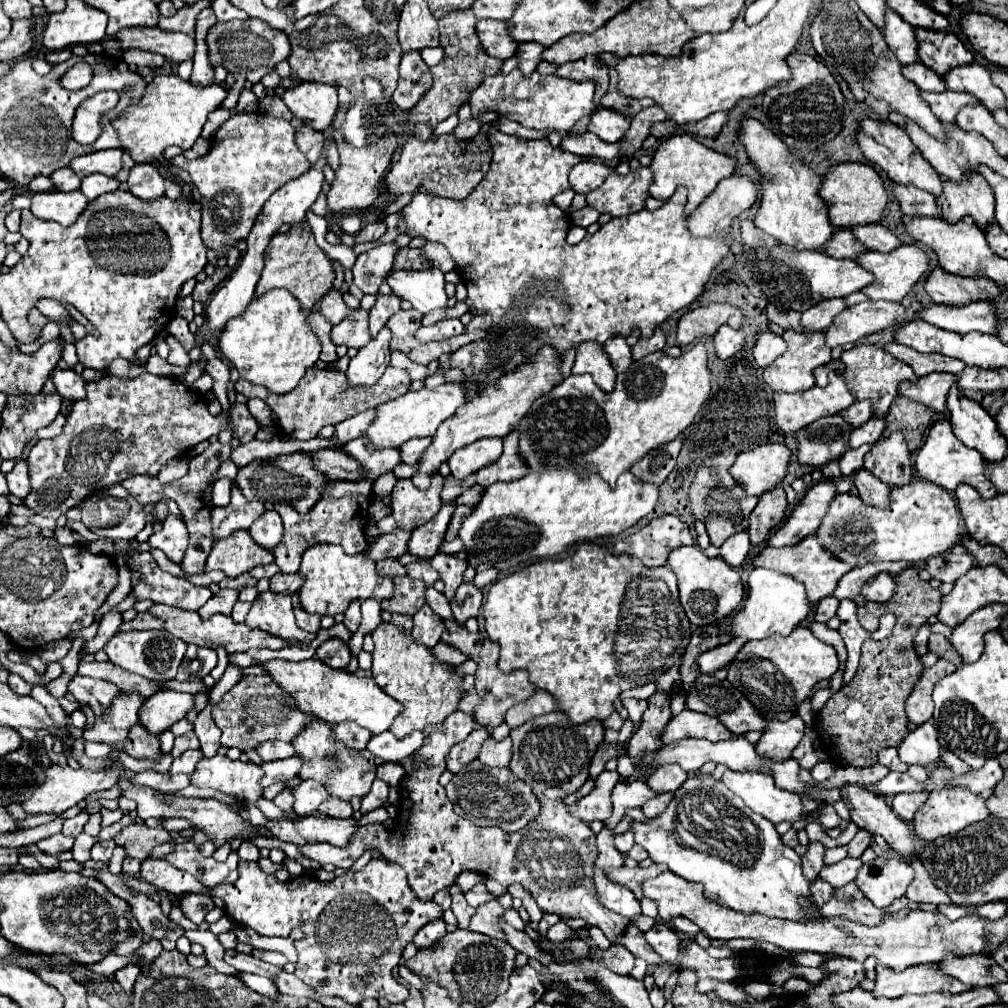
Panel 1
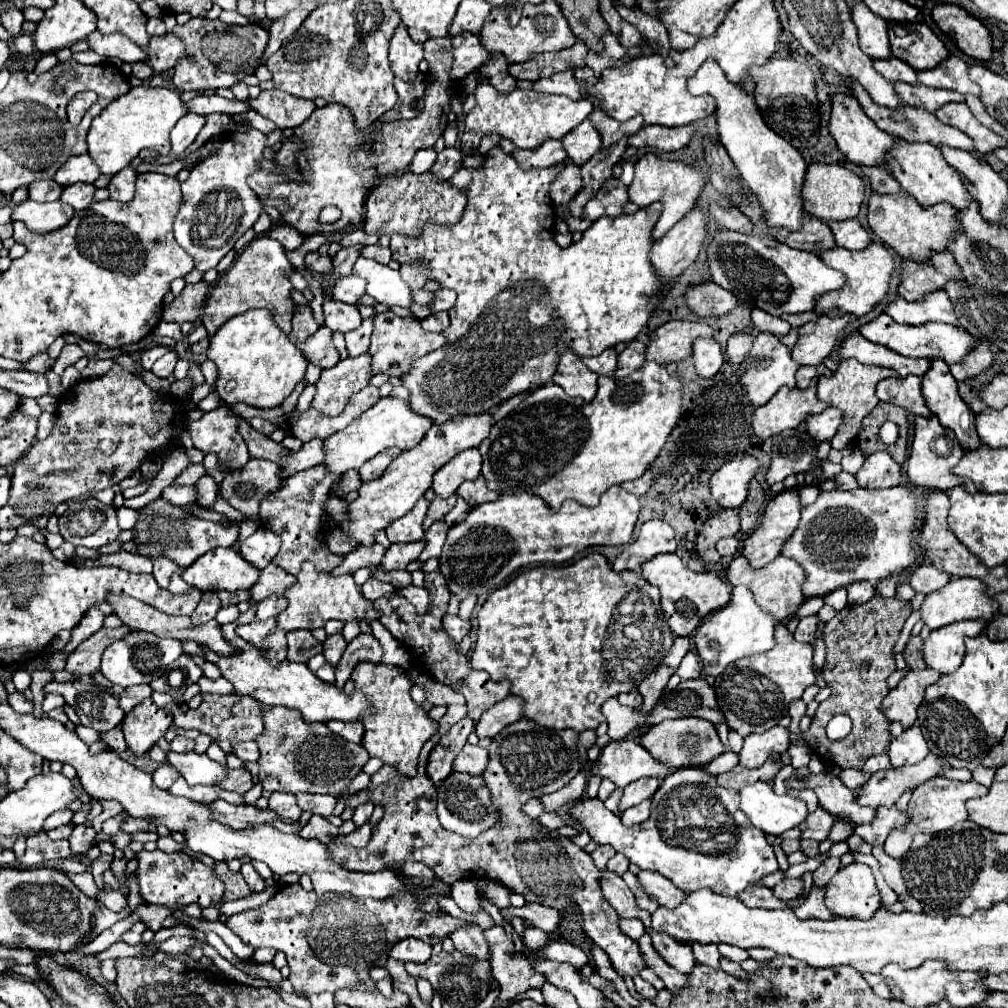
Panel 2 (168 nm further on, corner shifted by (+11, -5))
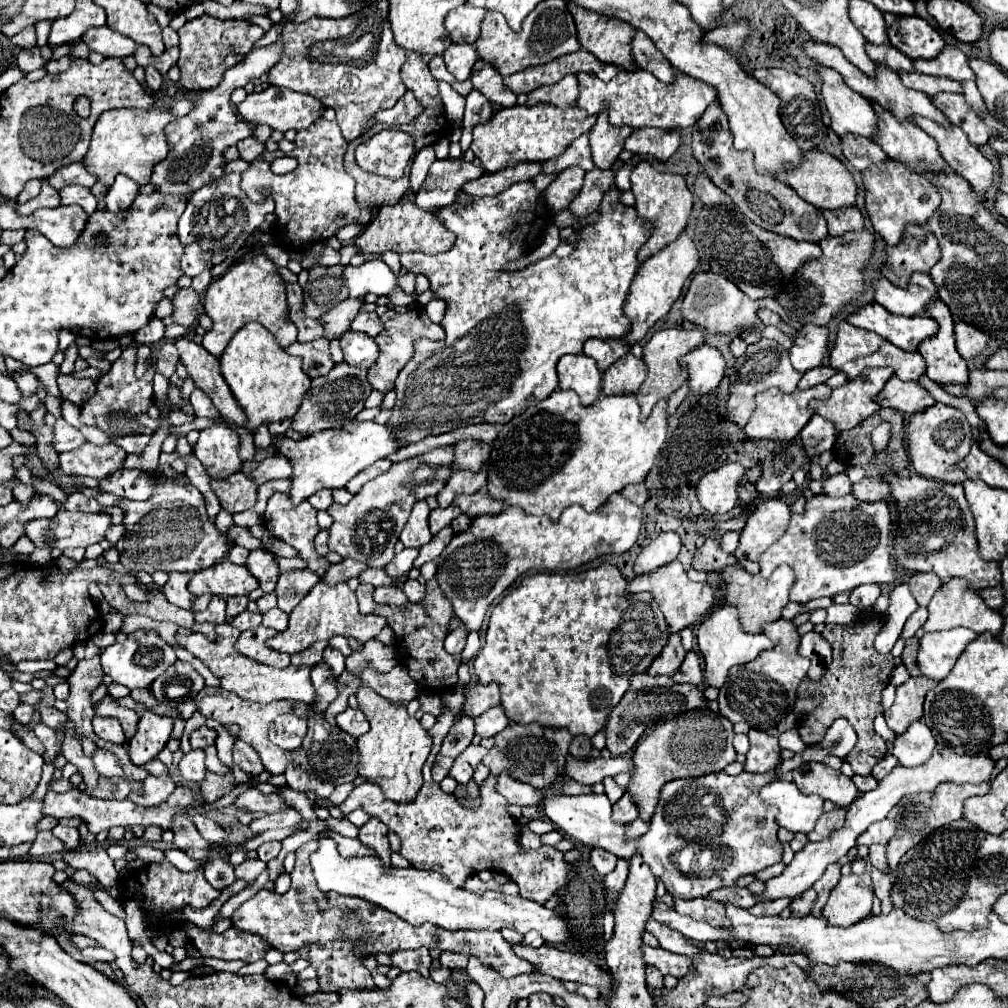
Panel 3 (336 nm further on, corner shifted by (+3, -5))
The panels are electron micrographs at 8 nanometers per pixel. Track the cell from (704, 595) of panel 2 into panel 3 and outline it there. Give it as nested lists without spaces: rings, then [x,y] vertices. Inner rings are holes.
[[[672,560],[670,564],[664,564],[650,574],[640,574],[632,578],[628,584],[628,592],[642,592],[642,590],[648,590],[656,598],[662,614],[668,620],[670,632],[676,634],[682,632],[684,628],[694,628],[716,604],[716,588],[712,588],[708,582],[692,582],[680,560]]]

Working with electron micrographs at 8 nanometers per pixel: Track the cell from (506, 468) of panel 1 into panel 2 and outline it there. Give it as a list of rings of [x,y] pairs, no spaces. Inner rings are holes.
[[[480,476],[476,482],[472,480],[472,482],[464,482],[464,484],[460,484],[460,488],[456,490],[456,494],[458,494],[460,498],[464,498],[470,506],[498,500],[498,494],[486,488],[486,482],[484,482],[482,476]]]

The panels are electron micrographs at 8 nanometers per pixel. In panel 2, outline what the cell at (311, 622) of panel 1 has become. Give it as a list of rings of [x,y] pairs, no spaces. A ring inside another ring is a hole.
[[[288,632],[288,660],[308,662],[312,656],[322,652],[322,644],[310,632]]]

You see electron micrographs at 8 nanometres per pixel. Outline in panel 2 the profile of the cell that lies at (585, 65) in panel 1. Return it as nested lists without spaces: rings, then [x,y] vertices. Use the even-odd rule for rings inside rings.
[[[572,70],[560,72],[560,74],[550,76],[550,78],[540,78],[538,82],[534,82],[534,90],[536,90],[536,92],[544,92],[544,94],[568,96],[568,98],[572,98],[572,100],[584,98],[582,92],[580,92],[580,84],[576,82]]]

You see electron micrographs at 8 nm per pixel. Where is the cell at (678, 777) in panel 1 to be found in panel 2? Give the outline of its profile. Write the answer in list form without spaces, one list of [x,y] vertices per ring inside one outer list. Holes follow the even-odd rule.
[[[640,778],[640,780],[628,784],[624,788],[624,794],[622,794],[622,800],[618,804],[618,810],[624,812],[624,810],[640,804],[646,798],[652,798],[654,792],[658,790],[658,786],[660,786],[658,778]]]

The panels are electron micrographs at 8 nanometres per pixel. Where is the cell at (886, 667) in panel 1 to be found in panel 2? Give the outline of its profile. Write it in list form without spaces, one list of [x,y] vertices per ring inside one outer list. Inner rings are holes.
[[[874,596],[868,604],[846,606],[824,626],[824,644],[826,644],[826,662],[822,668],[822,678],[832,690],[830,698],[822,702],[812,718],[812,724],[800,736],[790,736],[792,744],[796,738],[802,738],[808,748],[818,754],[824,762],[836,764],[840,768],[862,770],[864,762],[870,756],[884,754],[890,744],[888,720],[880,714],[880,702],[888,694],[886,678],[896,670],[892,648],[902,632],[906,618],[910,616],[910,602],[898,598],[880,598]],[[836,714],[848,714],[852,718],[852,732],[838,742],[826,738],[826,724]]]

